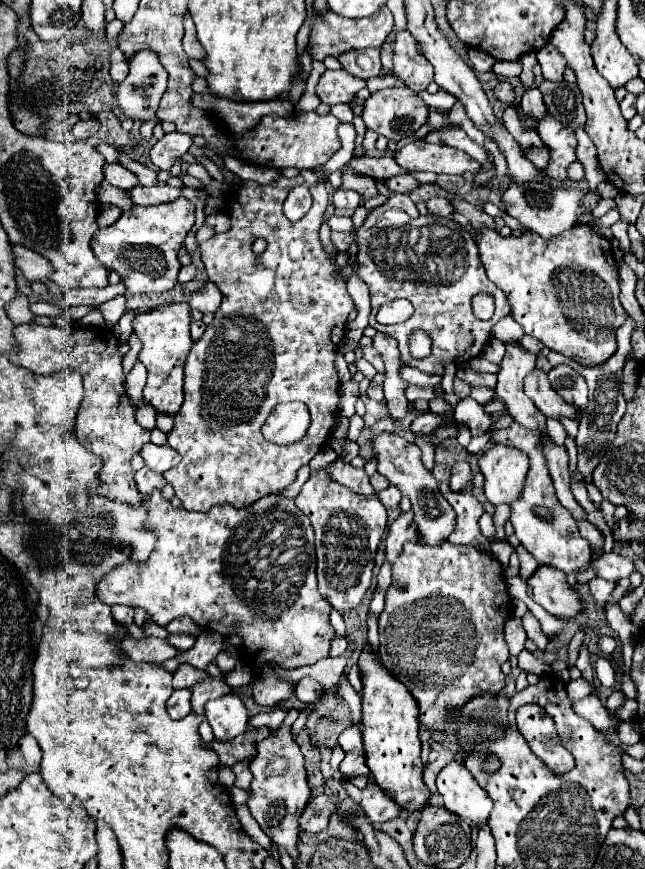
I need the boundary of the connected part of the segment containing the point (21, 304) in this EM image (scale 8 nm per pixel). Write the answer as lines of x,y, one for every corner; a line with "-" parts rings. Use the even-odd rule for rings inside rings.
21,292
15,296
15,300
11,300
11,304
7,304
7,314
13,318
15,324
29,324
35,318
29,308
29,300

